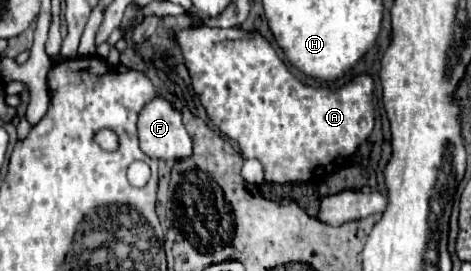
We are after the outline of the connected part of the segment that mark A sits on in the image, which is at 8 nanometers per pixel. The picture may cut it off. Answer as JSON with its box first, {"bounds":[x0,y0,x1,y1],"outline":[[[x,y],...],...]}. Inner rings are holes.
{"bounds":[179,27,375,183],"outline":[[[193,27],[179,33],[179,45],[192,87],[199,95],[209,119],[239,143],[243,157],[259,159],[265,181],[269,183],[303,183],[311,181],[317,169],[331,165],[335,159],[351,157],[357,147],[371,135],[375,125],[373,79],[367,73],[353,77],[337,89],[311,87],[301,83],[279,59],[273,45],[259,31],[243,31],[241,27]]]}

